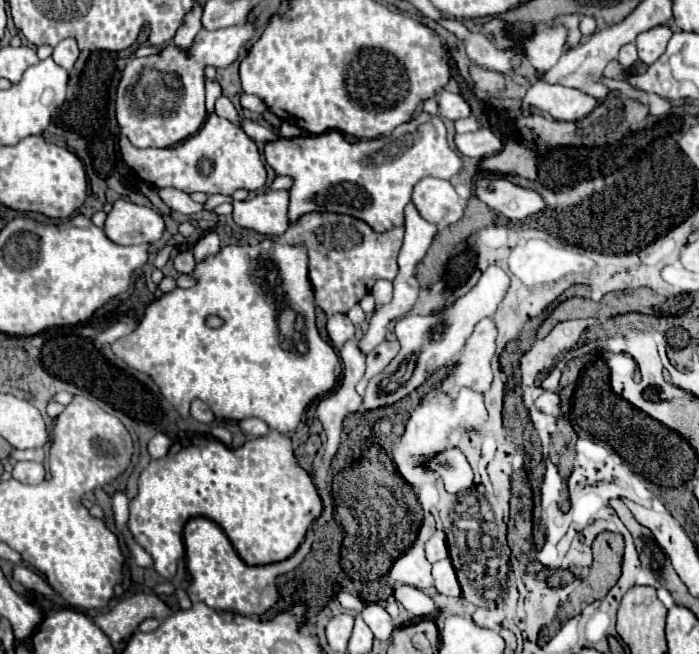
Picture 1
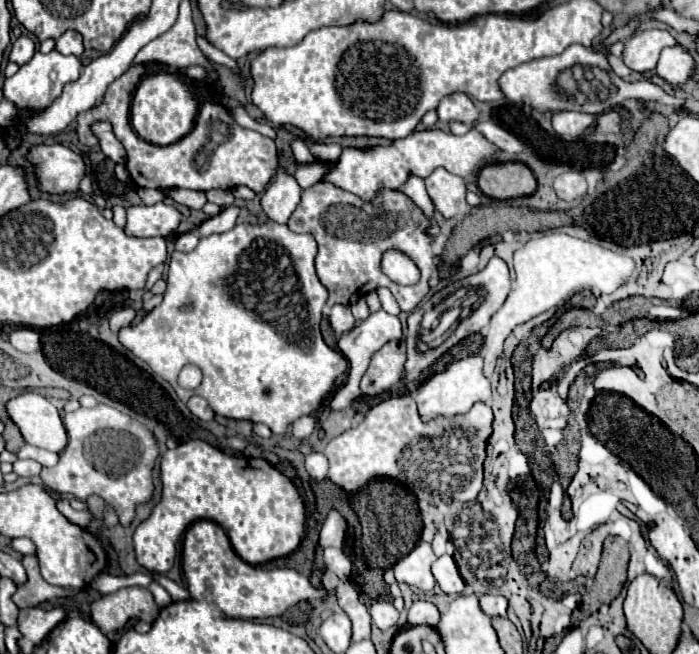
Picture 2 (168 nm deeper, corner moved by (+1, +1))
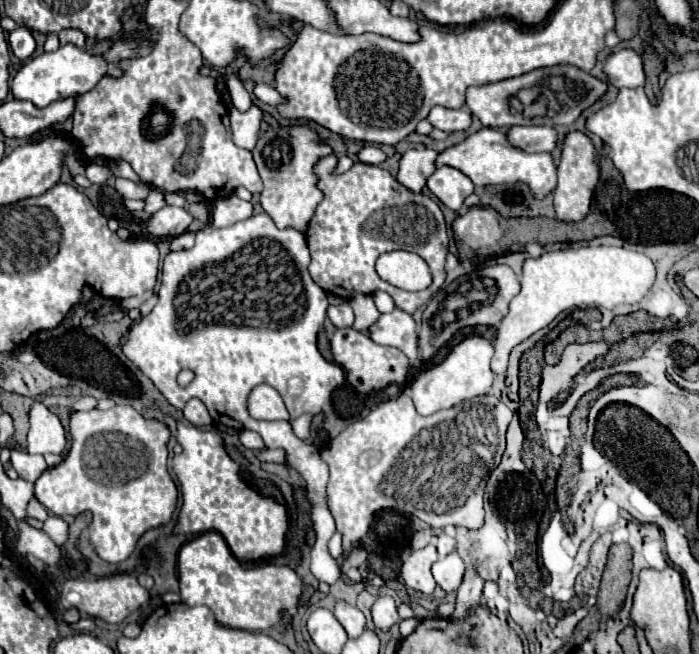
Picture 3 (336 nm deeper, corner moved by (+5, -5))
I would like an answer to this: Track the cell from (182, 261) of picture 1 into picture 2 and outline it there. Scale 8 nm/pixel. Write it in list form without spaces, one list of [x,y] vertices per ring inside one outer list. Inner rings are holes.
[[[185,232],[185,234],[179,234],[177,240],[175,240],[175,250],[181,250],[181,252],[191,252],[199,242],[199,236],[193,232]]]

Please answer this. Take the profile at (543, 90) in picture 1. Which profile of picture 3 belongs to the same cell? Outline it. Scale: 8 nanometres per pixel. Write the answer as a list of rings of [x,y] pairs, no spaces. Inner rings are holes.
[[[579,130],[567,132],[561,146],[561,162],[557,166],[557,188],[553,190],[553,206],[559,220],[583,220],[589,212],[595,184],[599,182],[599,164],[591,138]]]

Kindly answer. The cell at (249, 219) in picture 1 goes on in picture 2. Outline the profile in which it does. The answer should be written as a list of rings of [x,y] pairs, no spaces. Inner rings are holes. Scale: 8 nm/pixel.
[[[277,166],[275,170],[275,180],[273,184],[267,186],[263,198],[261,198],[261,206],[263,212],[279,222],[279,224],[287,224],[289,216],[295,212],[297,204],[301,202],[301,186],[297,184],[297,180],[293,178],[293,174],[285,172],[283,166]]]

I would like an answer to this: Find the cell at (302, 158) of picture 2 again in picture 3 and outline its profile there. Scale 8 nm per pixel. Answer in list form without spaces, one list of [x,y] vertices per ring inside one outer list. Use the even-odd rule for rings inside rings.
[[[335,154],[323,156],[315,166],[313,174],[317,176],[317,188],[323,192],[323,200],[317,204],[315,214],[305,232],[311,264],[309,274],[317,286],[325,292],[351,300],[353,294],[373,294],[385,290],[395,300],[395,306],[407,314],[413,314],[425,306],[431,296],[445,282],[445,256],[447,256],[447,230],[443,212],[435,200],[425,194],[415,194],[397,184],[397,180],[383,168],[355,162],[353,168],[341,176],[333,174],[337,164]],[[399,226],[401,234],[395,234]],[[391,250],[409,250],[417,252],[429,266],[433,274],[433,284],[421,292],[405,292],[387,282],[383,282],[375,272],[375,260],[383,252]]]

